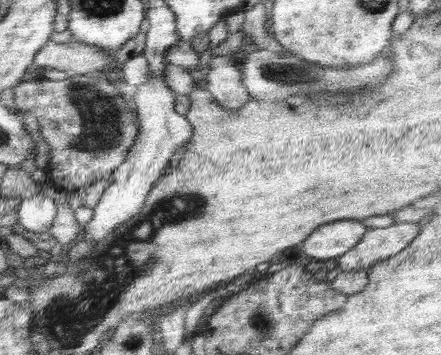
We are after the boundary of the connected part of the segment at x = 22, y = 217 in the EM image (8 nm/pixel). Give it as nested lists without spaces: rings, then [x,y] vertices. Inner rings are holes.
[[[43,193],[23,198],[17,210],[19,223],[25,230],[35,233],[49,231],[57,215],[54,199]]]

